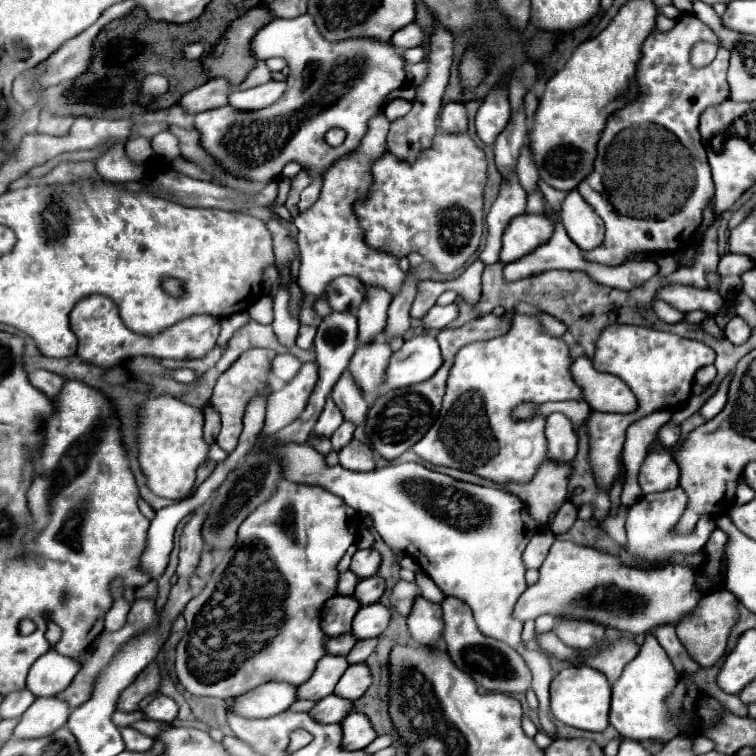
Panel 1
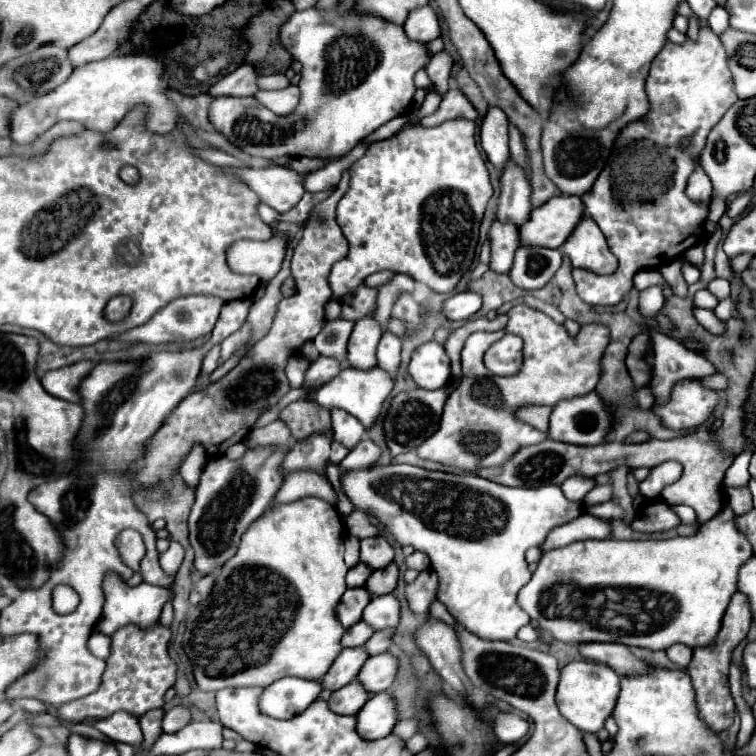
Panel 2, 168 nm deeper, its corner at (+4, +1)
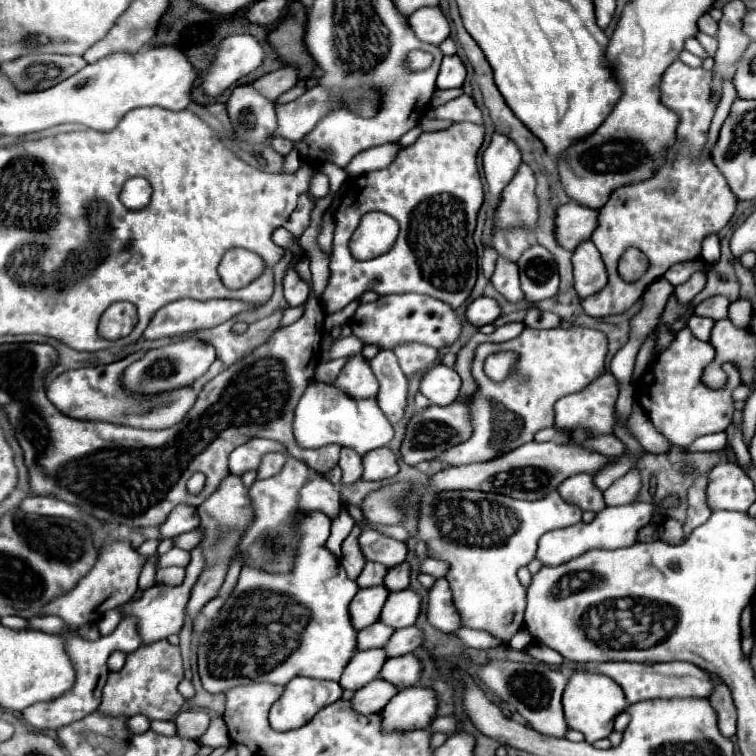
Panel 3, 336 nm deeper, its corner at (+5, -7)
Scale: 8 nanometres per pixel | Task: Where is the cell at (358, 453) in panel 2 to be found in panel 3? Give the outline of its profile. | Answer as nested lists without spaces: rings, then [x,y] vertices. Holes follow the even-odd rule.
[[[379,448],[363,456],[363,480],[385,480],[399,472],[397,456],[391,448]]]

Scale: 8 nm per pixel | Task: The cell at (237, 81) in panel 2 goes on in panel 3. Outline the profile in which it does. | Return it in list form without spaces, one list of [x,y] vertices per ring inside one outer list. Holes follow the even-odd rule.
[[[283,66],[281,70],[265,74],[263,78],[259,78],[253,84],[263,92],[263,96],[267,96],[269,100],[275,100],[283,92],[295,88],[297,82],[299,82],[299,70],[293,66]]]

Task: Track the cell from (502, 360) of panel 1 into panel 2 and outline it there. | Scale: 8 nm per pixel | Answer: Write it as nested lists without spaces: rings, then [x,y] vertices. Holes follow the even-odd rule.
[[[518,304],[518,306],[510,308],[508,316],[510,316],[510,320],[508,320],[508,326],[504,330],[500,330],[500,332],[476,332],[476,334],[468,336],[468,340],[464,344],[464,350],[462,350],[462,378],[460,378],[460,384],[456,386],[456,390],[448,396],[448,400],[444,404],[444,414],[442,414],[438,430],[416,448],[420,458],[440,462],[444,466],[454,466],[454,468],[460,468],[464,472],[476,472],[476,468],[502,466],[520,448],[540,444],[548,438],[546,432],[540,432],[540,430],[532,428],[530,424],[522,424],[514,418],[514,410],[518,406],[524,406],[524,404],[556,406],[560,400],[586,396],[588,392],[594,390],[594,386],[598,382],[598,374],[600,374],[600,358],[602,358],[602,352],[604,352],[604,348],[610,340],[606,326],[602,326],[602,324],[582,326],[578,338],[570,338],[562,324],[556,324],[550,316],[546,316],[546,314],[542,314],[534,308],[528,308],[524,304]],[[506,332],[516,334],[524,340],[524,362],[522,362],[520,372],[516,372],[512,376],[496,376],[496,374],[488,372],[488,368],[484,366],[484,354]]]

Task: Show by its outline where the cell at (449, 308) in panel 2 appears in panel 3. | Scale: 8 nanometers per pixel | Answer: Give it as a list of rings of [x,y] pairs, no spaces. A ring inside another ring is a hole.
[[[487,296],[473,300],[467,308],[467,320],[477,328],[481,328],[485,324],[493,324],[499,316],[501,316],[499,302],[493,298],[487,298]]]

